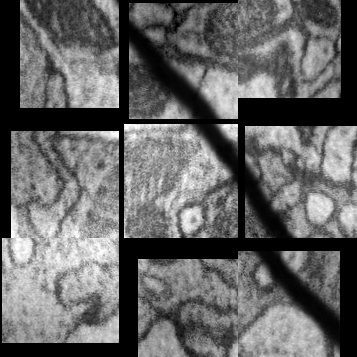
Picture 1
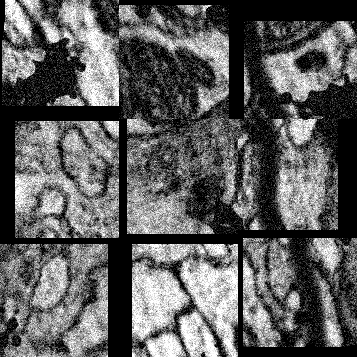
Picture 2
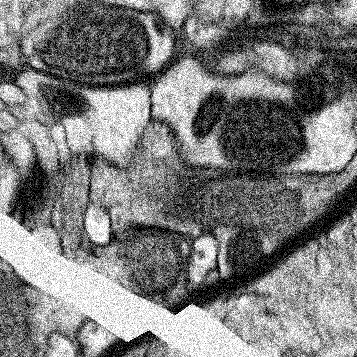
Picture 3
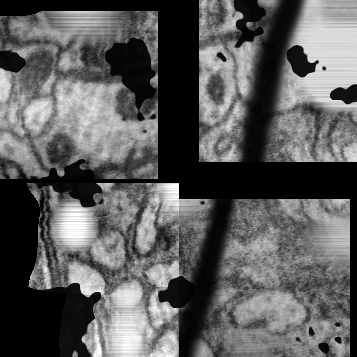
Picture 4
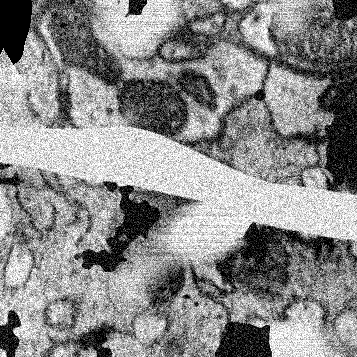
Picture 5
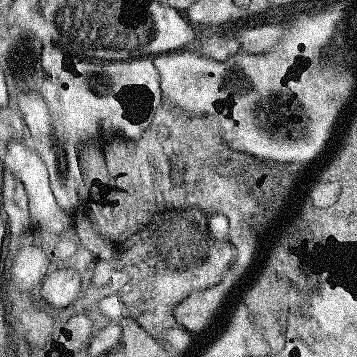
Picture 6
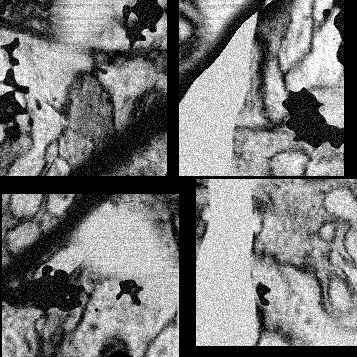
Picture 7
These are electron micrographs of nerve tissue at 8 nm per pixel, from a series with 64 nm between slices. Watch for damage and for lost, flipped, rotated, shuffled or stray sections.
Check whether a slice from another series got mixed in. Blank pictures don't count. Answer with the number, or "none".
none

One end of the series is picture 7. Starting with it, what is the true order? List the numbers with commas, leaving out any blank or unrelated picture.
7, 2, 3, 5, 1, 6, 4

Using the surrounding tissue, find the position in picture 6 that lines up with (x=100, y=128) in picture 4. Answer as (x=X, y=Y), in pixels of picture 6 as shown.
(x=78, y=105)

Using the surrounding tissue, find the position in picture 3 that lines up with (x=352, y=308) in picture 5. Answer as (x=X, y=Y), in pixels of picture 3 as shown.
(x=54, y=331)

